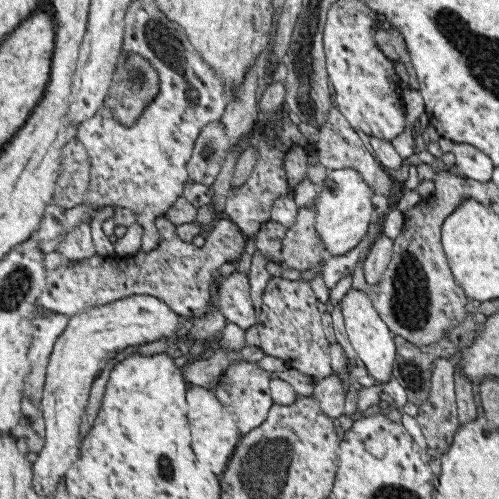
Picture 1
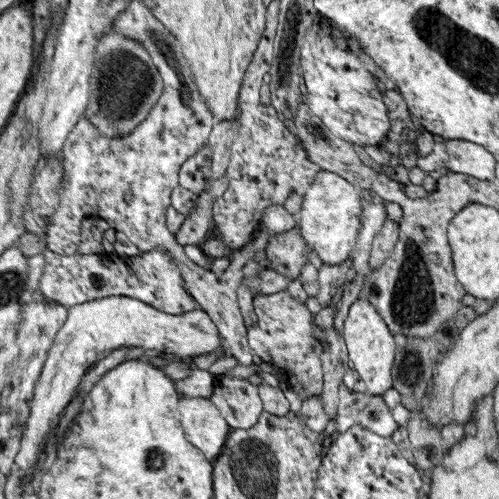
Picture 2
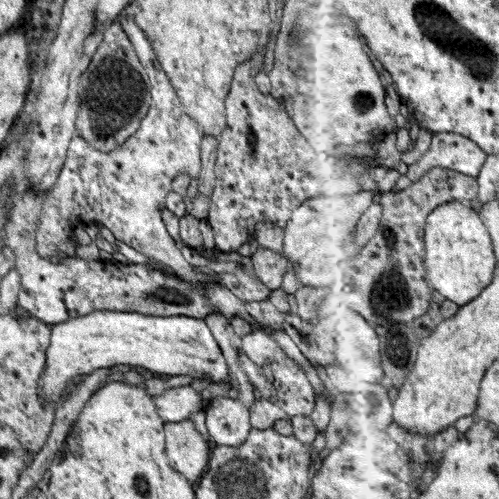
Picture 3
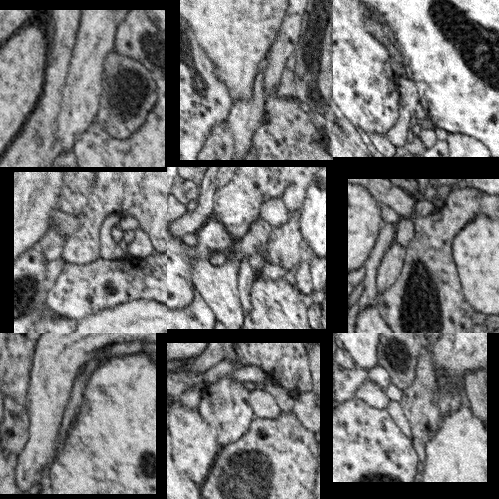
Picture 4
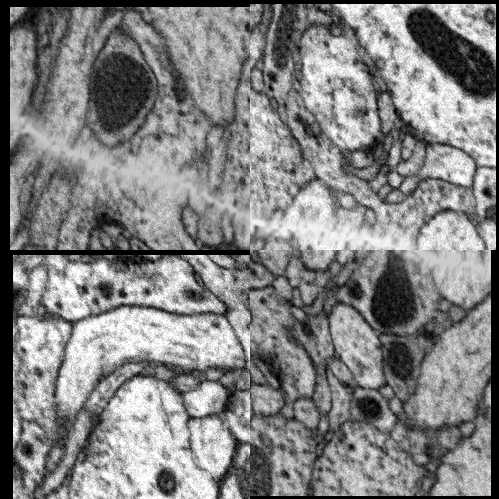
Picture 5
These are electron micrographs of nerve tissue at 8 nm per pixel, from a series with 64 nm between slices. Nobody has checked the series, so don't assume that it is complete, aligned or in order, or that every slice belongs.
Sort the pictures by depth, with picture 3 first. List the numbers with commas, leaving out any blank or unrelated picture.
3, 5, 2, 4, 1

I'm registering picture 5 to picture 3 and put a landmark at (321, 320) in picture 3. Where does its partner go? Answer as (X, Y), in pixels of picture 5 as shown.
(315, 310)

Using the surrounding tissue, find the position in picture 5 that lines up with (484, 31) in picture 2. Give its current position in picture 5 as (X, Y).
(482, 37)

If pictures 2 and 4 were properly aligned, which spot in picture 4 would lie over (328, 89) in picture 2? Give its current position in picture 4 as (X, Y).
(341, 69)

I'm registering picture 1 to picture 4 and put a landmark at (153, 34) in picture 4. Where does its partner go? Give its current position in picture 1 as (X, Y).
(154, 24)

